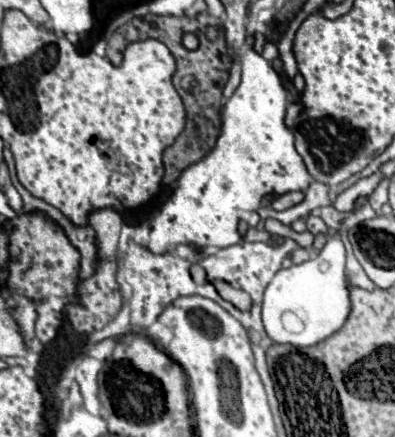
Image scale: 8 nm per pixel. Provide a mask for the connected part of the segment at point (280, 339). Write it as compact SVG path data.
M340 233L330 237L312 259L280 269L268 283L262 301L262 323L274 343L310 347L340 331L350 315L350 283L346 277L346 251Z

